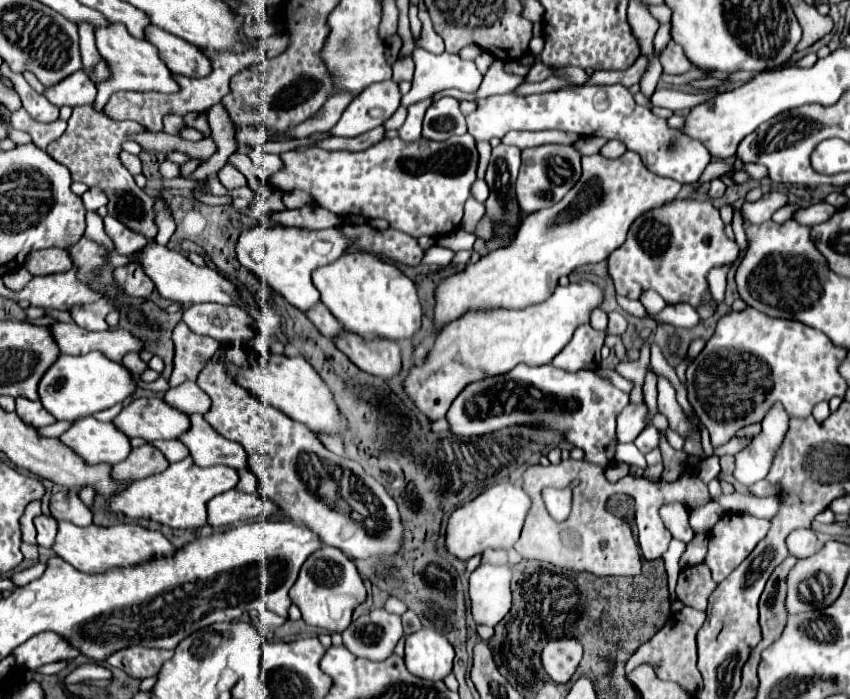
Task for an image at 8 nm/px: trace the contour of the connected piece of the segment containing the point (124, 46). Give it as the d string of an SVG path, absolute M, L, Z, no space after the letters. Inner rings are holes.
M109 24L109 26L101 26L99 30L95 30L95 44L97 44L99 54L107 60L107 64L111 68L111 78L97 86L99 92L97 92L97 100L95 100L95 106L93 106L97 112L103 110L109 96L117 90L163 92L163 94L171 94L171 92L179 90L177 82L171 78L171 70L159 58L157 48L147 40L133 38L123 24Z

